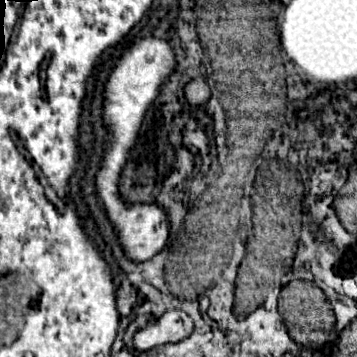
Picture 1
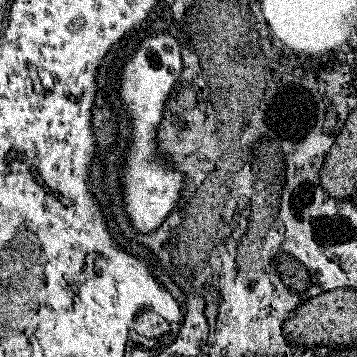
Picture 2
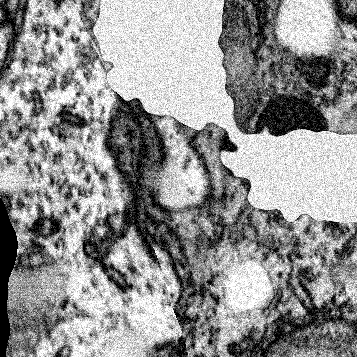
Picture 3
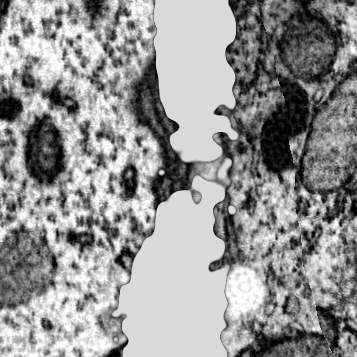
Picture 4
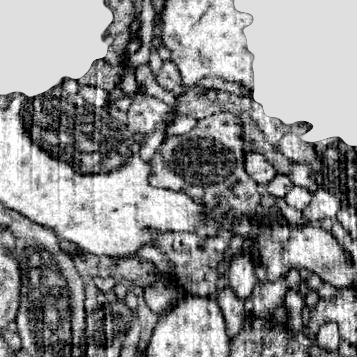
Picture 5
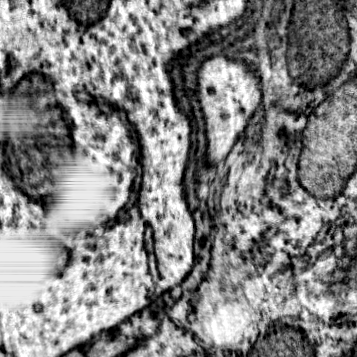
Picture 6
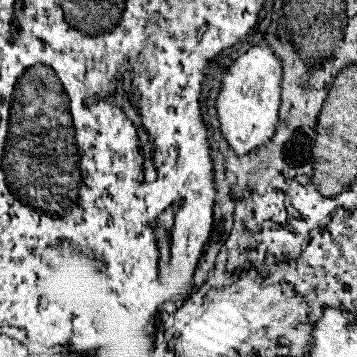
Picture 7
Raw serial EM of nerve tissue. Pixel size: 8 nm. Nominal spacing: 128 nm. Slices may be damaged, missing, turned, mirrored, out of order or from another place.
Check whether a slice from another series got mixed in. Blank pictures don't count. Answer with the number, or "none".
5

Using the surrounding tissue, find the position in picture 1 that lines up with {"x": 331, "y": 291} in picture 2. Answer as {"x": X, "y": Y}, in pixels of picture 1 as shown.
{"x": 342, "y": 327}

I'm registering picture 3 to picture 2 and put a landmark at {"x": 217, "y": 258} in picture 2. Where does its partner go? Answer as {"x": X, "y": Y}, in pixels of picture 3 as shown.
{"x": 214, "y": 253}

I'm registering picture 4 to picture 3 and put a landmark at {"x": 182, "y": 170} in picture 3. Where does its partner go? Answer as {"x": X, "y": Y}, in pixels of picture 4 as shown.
{"x": 185, "y": 175}

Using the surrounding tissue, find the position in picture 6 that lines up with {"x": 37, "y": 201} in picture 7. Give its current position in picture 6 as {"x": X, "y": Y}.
{"x": 35, "y": 208}

